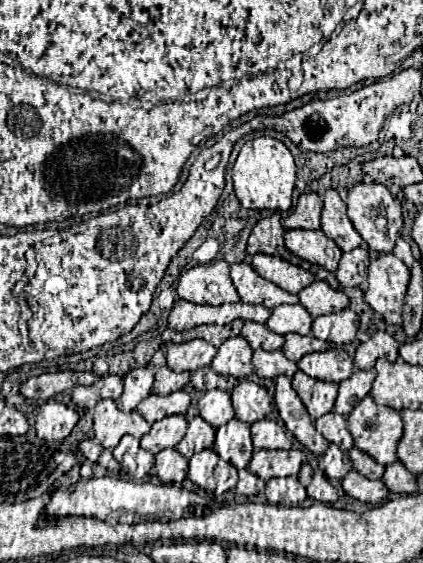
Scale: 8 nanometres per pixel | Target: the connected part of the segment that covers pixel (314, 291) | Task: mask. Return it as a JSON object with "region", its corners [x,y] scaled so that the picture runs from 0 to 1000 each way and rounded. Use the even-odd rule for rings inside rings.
{"region":[[[745,497],[735,508],[716,512],[707,519],[707,533],[740,565],[759,558],[787,558],[825,544],[825,529],[806,515],[787,515],[764,497]]]}

